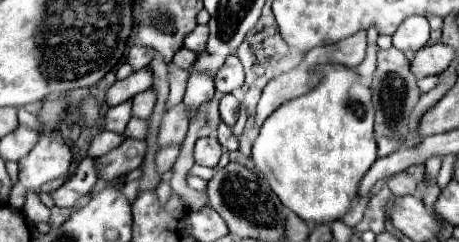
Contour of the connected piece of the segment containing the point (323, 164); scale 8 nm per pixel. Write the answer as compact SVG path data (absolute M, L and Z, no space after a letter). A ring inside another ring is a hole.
M319 66L317 72L323 76L317 88L285 102L265 120L253 144L251 160L285 208L293 210L307 224L321 226L343 218L351 210L351 200L357 198L361 178L377 160L377 144L373 138L375 112L371 106L371 92L359 84L359 76L343 66Z

